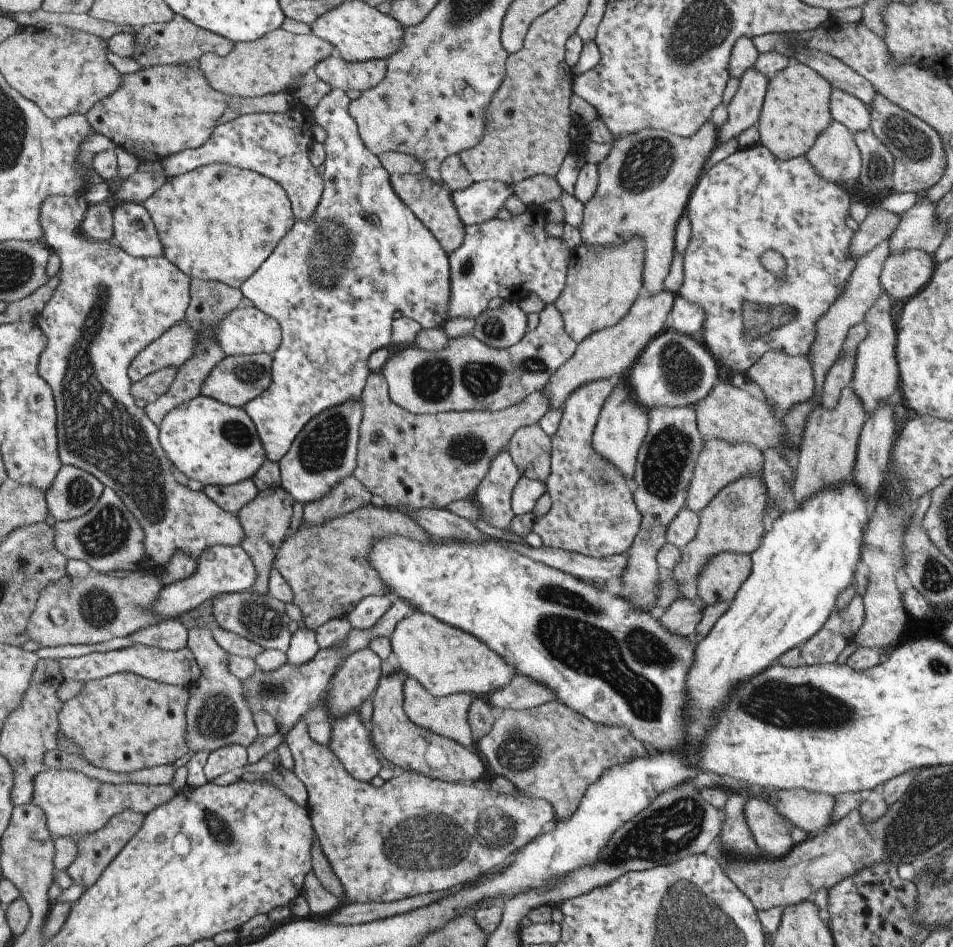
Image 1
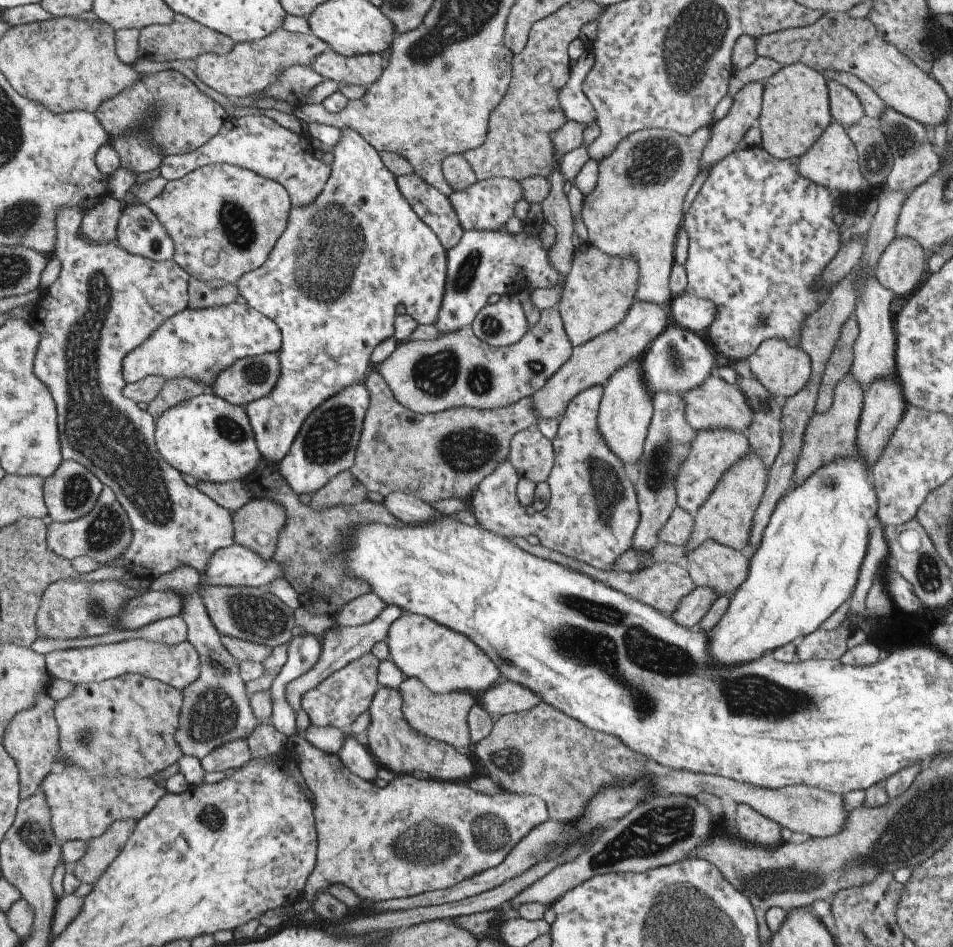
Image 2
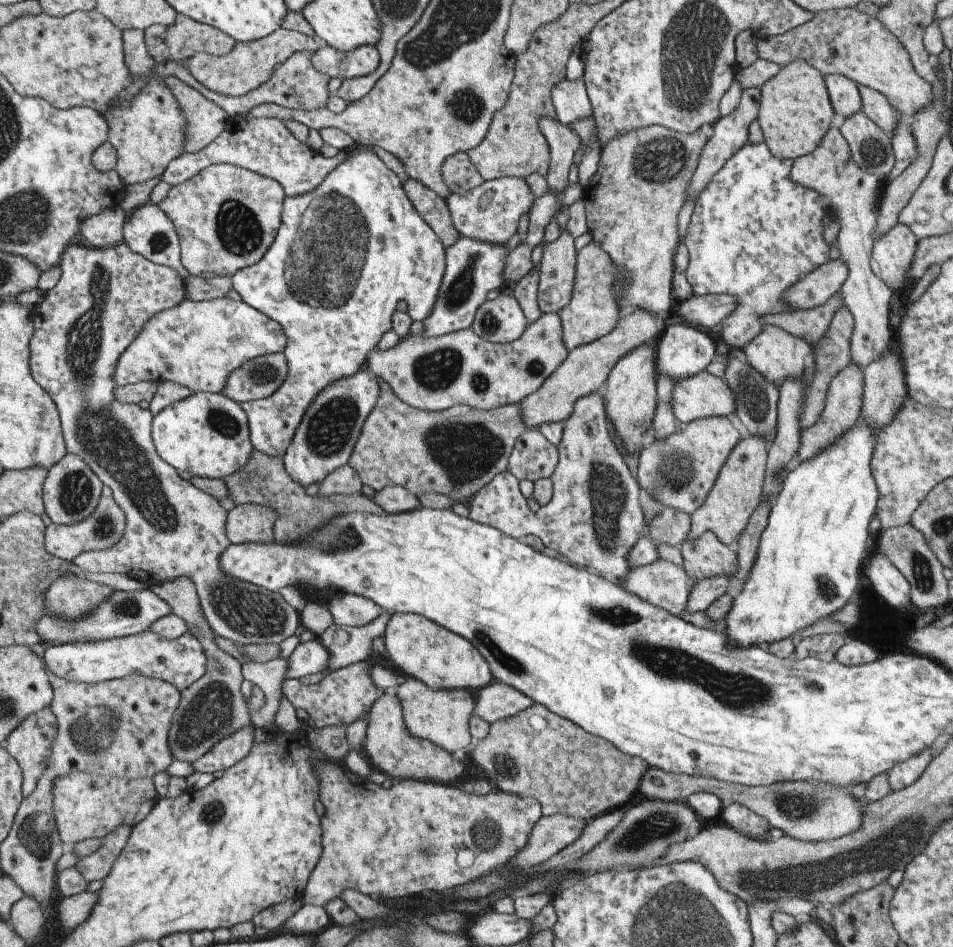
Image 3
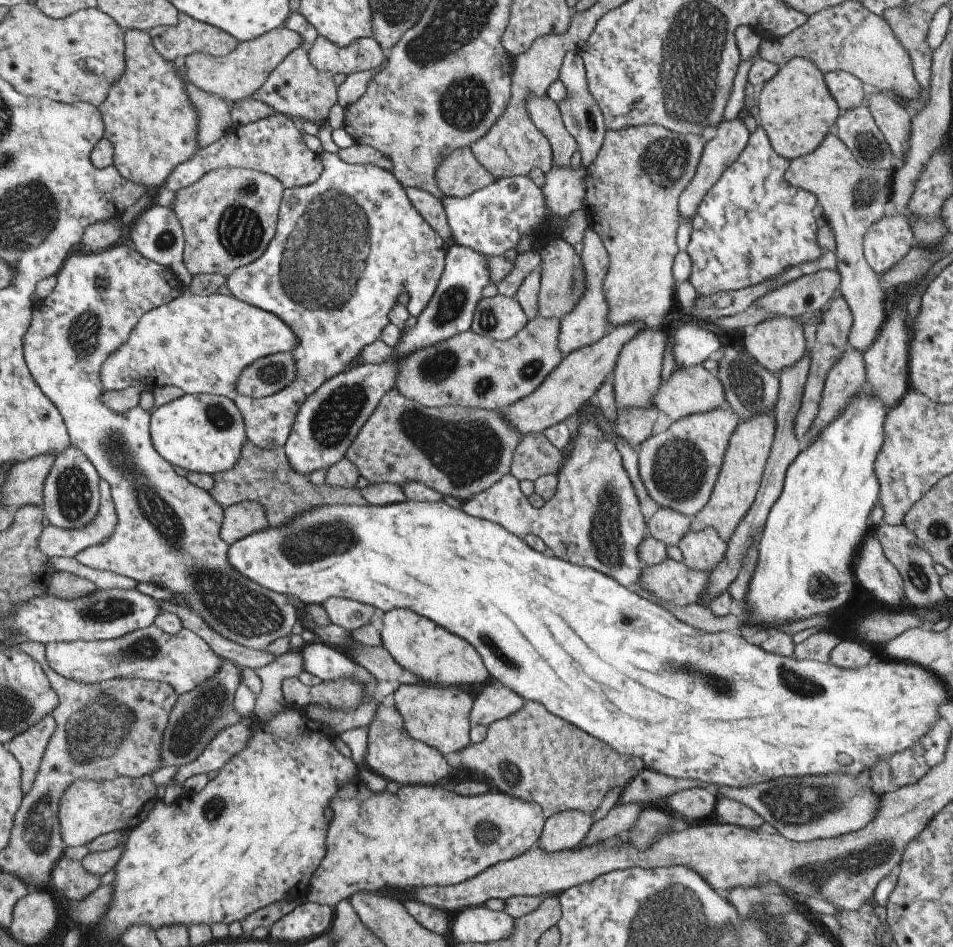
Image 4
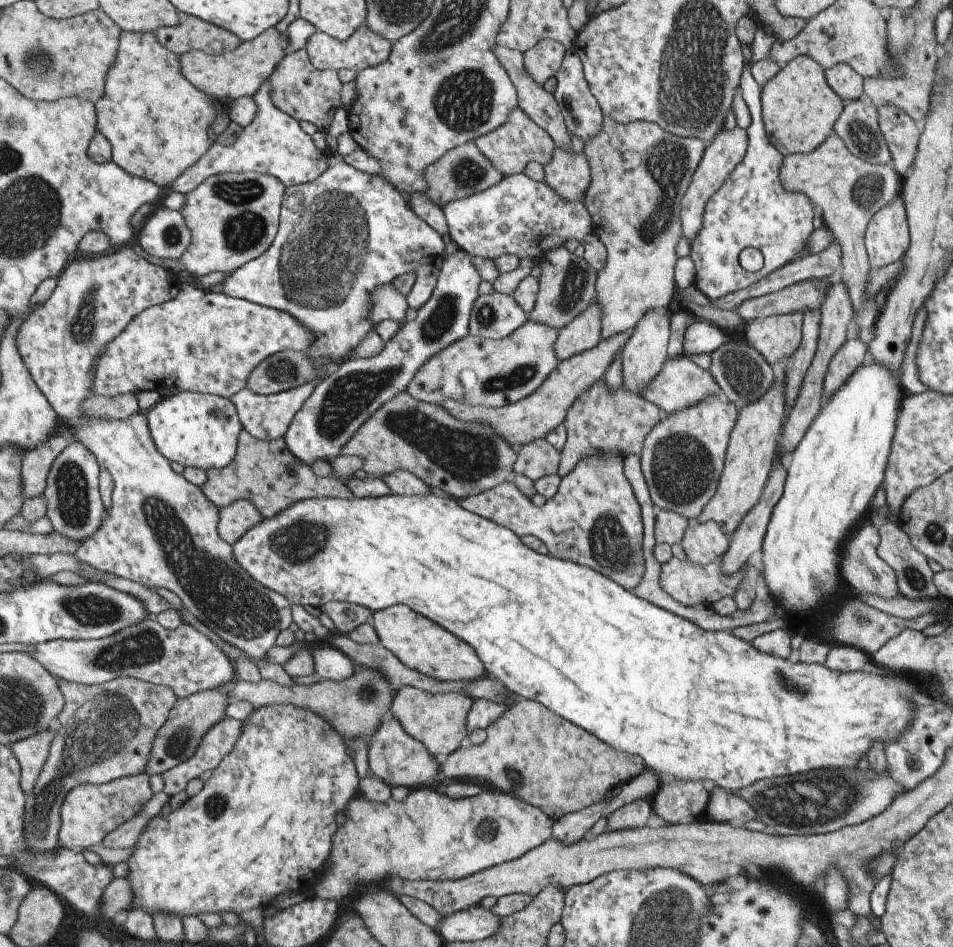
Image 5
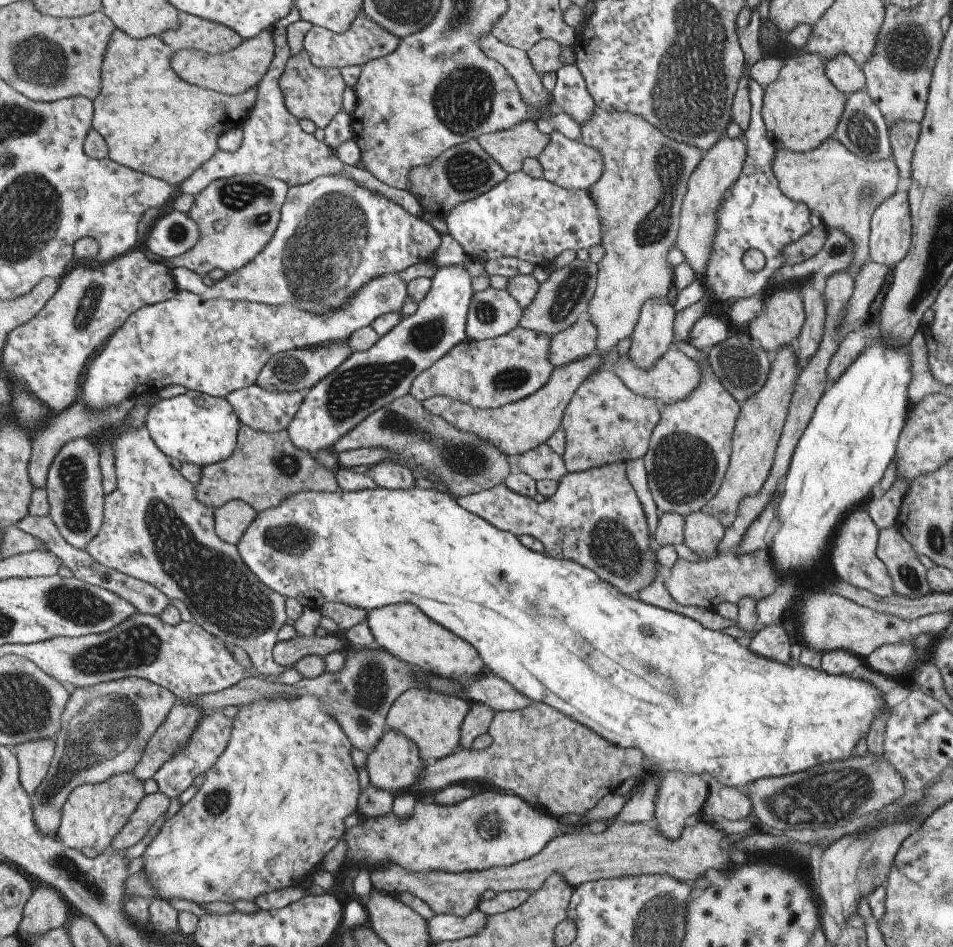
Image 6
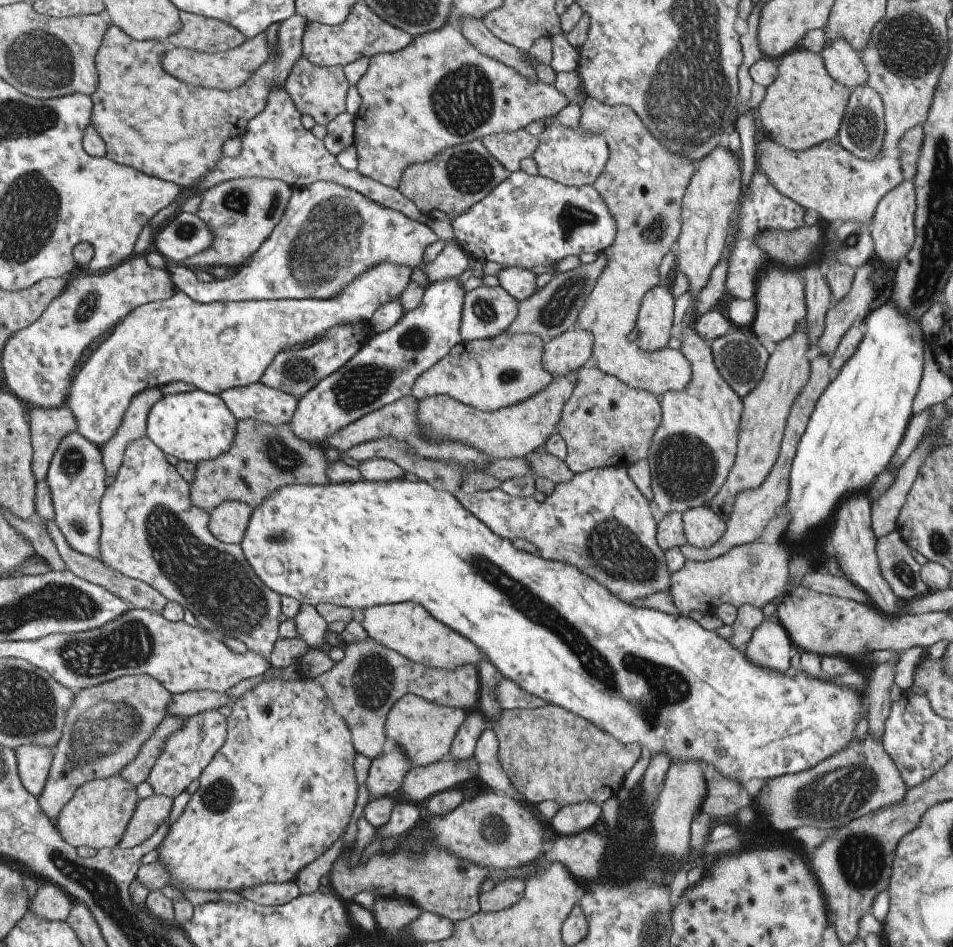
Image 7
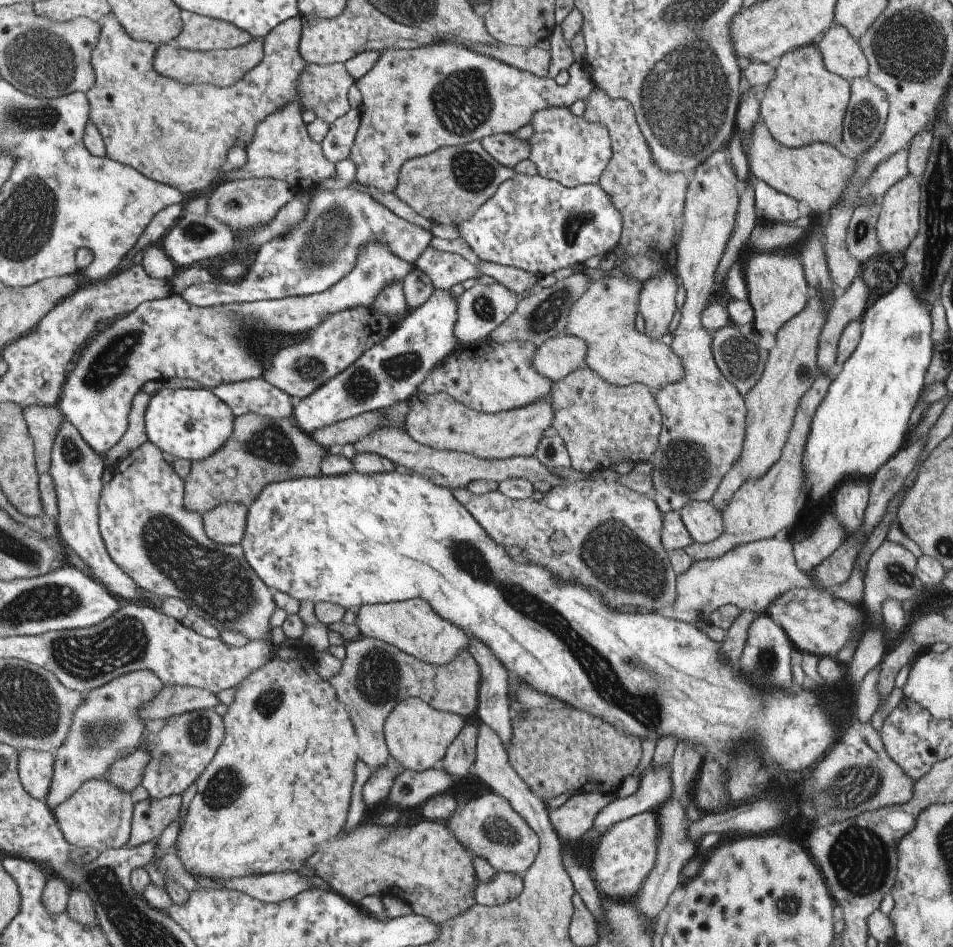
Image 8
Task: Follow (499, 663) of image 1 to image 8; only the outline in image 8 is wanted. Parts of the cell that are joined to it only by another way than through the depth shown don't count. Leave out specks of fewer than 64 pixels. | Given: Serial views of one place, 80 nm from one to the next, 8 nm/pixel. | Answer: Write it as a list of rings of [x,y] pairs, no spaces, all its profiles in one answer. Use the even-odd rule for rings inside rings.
[[[423,600],[363,605],[355,615],[355,624],[363,637],[386,642],[428,665],[451,663],[459,651],[467,651],[470,645],[470,638],[460,628],[437,616]]]

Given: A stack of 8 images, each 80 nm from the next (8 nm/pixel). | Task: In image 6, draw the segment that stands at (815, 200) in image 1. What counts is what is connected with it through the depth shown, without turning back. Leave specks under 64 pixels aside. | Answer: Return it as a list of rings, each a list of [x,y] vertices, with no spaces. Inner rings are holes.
[[[756,8],[751,11],[751,16],[749,16],[749,22],[745,30],[738,33],[737,37],[741,53],[743,54],[743,67],[747,70],[748,77],[747,90],[750,104],[750,119],[745,132],[741,133],[746,144],[746,157],[737,180],[731,184],[728,191],[725,191],[721,195],[720,203],[714,212],[714,223],[716,225],[714,226],[713,238],[710,242],[709,256],[706,260],[704,280],[702,281],[704,286],[710,291],[712,300],[719,300],[719,302],[722,303],[728,300],[735,300],[735,298],[740,299],[759,294],[773,276],[773,273],[784,264],[782,250],[789,243],[795,242],[811,230],[811,225],[809,225],[810,210],[801,201],[792,201],[780,191],[772,171],[772,158],[774,157],[775,146],[766,134],[764,122],[762,121],[761,107],[763,88],[749,76],[749,68],[761,58],[761,50],[757,39],[758,26],[759,16],[758,8]],[[749,248],[759,250],[764,256],[765,264],[757,272],[747,271],[741,263],[741,255]]]

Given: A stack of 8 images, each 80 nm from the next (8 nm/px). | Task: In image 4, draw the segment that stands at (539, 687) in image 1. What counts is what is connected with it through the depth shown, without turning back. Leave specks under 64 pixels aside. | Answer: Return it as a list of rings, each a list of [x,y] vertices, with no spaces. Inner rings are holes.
[[[488,681],[472,700],[468,721],[471,726],[474,724],[487,726],[497,719],[516,713],[524,702],[521,695],[506,686],[493,686],[491,681]]]

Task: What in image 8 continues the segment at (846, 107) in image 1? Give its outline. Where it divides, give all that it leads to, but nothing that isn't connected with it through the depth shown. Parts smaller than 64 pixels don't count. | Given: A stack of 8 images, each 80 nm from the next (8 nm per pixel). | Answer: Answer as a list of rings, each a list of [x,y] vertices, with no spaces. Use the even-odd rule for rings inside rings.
[[[831,24],[814,43],[820,52],[822,65],[830,73],[850,82],[853,79],[865,79],[868,76],[868,64],[857,41],[839,25]]]

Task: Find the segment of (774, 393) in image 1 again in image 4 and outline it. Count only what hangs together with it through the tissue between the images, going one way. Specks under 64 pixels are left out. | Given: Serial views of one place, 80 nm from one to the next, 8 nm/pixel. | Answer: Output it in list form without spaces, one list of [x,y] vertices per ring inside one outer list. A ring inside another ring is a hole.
[[[778,317],[747,327],[743,346],[748,356],[772,375],[793,366],[806,352],[801,322],[791,317]]]

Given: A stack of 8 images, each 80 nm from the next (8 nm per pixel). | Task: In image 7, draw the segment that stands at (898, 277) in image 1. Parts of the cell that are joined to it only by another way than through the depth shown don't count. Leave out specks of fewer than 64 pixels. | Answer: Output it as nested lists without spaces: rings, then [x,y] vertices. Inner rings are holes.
[[[903,180],[895,188],[888,190],[877,203],[869,222],[869,234],[874,250],[873,258],[881,263],[896,263],[911,248],[915,238],[914,229],[914,188],[912,181]]]

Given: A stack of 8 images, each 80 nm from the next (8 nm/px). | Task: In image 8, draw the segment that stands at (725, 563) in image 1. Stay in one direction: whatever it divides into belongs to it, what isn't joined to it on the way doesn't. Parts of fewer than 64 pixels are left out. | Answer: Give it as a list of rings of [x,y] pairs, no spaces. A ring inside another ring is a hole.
[[[692,501],[678,510],[681,522],[693,543],[708,543],[722,532],[721,512],[714,509],[710,502]]]

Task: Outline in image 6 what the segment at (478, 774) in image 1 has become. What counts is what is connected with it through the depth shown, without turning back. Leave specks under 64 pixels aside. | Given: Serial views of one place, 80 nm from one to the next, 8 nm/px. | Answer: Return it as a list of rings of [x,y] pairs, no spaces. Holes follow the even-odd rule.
[[[385,728],[375,746],[367,752],[364,765],[368,774],[368,782],[389,792],[397,792],[397,790],[413,791],[413,787],[418,784],[418,777],[422,775],[423,766],[417,745],[406,736],[389,728]]]

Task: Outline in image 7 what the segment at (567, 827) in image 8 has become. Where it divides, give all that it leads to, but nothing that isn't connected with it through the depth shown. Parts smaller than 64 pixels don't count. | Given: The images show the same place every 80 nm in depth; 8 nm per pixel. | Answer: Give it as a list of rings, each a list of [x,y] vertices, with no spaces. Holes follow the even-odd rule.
[[[577,803],[559,807],[550,819],[548,827],[554,835],[569,836],[591,829],[601,819],[601,805]]]

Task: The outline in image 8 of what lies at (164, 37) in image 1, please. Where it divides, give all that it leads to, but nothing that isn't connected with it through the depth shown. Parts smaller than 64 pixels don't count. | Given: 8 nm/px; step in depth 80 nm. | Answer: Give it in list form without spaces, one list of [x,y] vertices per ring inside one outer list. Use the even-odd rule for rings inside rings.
[[[183,10],[179,16],[182,27],[174,41],[182,49],[218,51],[247,44],[252,39],[247,32],[221,19]]]

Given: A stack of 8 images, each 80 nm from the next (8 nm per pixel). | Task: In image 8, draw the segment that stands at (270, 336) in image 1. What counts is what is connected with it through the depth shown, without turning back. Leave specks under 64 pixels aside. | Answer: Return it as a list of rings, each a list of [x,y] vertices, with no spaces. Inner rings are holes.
[[[379,243],[360,248],[354,267],[339,282],[322,293],[304,297],[283,297],[246,303],[231,303],[210,307],[196,307],[172,292],[162,299],[143,301],[131,312],[100,327],[80,349],[75,368],[67,373],[57,405],[64,420],[73,425],[81,438],[101,457],[122,437],[133,395],[148,381],[161,383],[167,378],[189,378],[211,390],[220,384],[248,381],[262,376],[261,354],[263,344],[272,334],[308,333],[326,317],[353,307],[371,308],[376,296],[393,283],[401,283],[415,266],[393,256]]]

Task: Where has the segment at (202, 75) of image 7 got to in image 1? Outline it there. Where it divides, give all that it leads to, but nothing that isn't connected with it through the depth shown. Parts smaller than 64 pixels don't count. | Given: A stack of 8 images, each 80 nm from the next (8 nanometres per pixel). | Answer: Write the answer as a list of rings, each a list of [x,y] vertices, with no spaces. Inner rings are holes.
[[[279,27],[257,40],[233,43],[231,52],[225,56],[205,53],[198,58],[198,67],[210,87],[220,93],[241,98],[260,97],[269,93],[291,93],[293,85],[301,83],[307,70],[331,54],[335,54],[335,48],[330,42],[312,33],[296,35]]]

